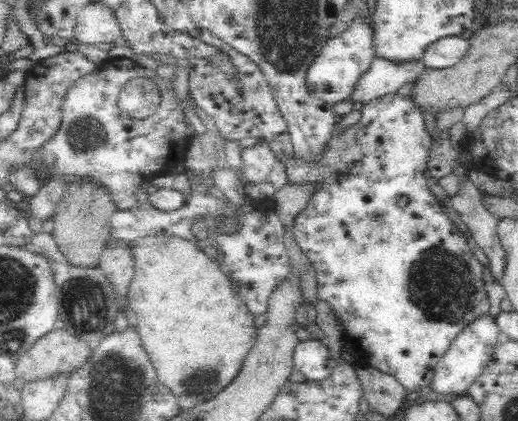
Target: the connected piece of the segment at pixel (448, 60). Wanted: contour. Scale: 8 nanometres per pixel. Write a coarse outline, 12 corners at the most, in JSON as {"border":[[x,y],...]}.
{"border":[[447,36],[430,43],[423,65],[431,70],[457,65],[469,42]]}

